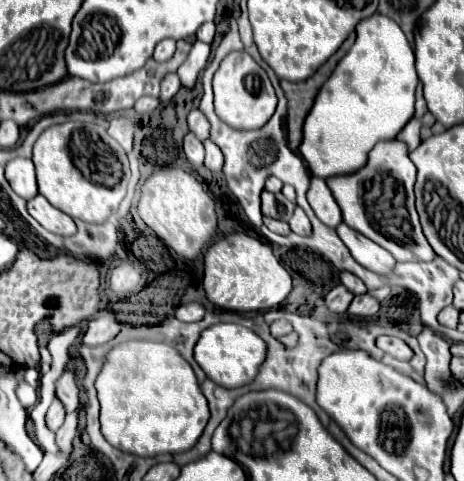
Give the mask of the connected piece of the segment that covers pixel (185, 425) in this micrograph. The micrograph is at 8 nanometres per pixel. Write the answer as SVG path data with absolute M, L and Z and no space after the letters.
M126 341L112 347L94 387L100 401L102 435L112 447L138 457L192 449L210 419L192 367L166 343Z

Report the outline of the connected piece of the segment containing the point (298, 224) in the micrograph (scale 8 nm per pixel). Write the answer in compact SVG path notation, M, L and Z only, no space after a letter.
M296 207L296 211L294 211L294 215L290 219L290 227L298 235L310 235L310 221L300 207Z

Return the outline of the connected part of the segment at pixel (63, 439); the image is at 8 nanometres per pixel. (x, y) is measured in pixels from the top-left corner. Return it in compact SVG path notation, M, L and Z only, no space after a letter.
M70 413L64 419L64 425L56 431L56 445L62 453L72 451L72 439L76 435L76 427L78 427L78 413Z

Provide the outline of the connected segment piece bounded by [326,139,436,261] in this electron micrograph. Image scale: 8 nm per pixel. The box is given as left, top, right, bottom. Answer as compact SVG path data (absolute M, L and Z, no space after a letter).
M392 139L380 141L368 155L364 169L350 173L348 177L330 177L326 183L342 209L344 223L380 247L388 249L396 261L432 261L436 253L428 247L422 233L418 213L414 209L414 181L416 167L410 161L406 143Z

